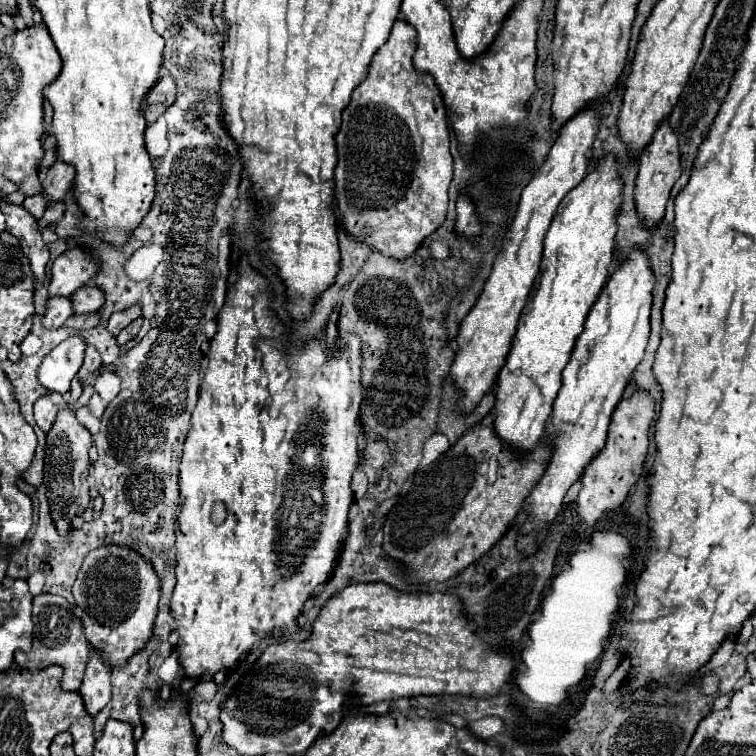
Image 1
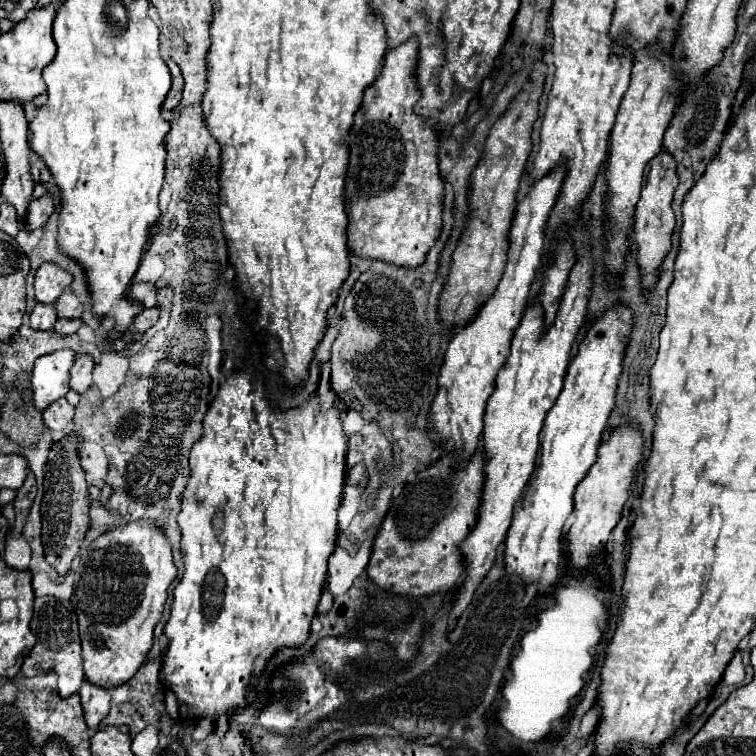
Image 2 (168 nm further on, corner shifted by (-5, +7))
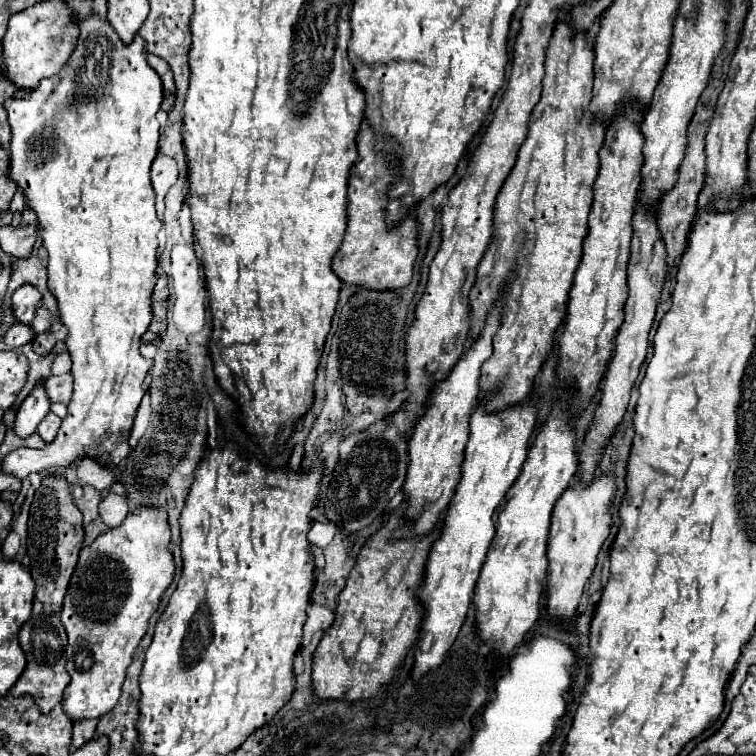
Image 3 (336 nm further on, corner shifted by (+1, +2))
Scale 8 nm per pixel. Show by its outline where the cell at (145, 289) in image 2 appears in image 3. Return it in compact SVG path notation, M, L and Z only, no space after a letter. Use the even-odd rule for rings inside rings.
M159 275L159 281L155 285L155 291L153 291L153 303L157 301L163 301L169 297L169 289L167 289L167 275Z

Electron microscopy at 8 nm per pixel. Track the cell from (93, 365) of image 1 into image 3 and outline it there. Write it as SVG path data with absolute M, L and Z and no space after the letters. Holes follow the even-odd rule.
M57 375L45 381L45 393L49 393L51 403L67 403L73 393L73 375Z

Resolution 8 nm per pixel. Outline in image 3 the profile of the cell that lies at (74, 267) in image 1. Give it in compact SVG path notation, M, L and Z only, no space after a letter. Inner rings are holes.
M33 285L19 287L11 297L11 309L15 315L15 321L21 325L29 325L35 317L35 307L41 301L41 293Z

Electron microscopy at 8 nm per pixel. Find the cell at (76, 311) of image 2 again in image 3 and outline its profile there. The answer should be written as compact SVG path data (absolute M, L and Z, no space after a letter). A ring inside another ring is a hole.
M37 309L35 319L31 321L31 329L33 329L33 333L43 333L49 329L49 319L47 319L47 313L43 309Z

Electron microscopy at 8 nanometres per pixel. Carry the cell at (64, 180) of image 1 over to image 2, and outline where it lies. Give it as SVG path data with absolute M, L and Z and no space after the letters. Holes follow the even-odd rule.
M47 192L41 198L31 200L29 210L27 210L27 224L25 224L27 232L43 226L47 222L47 218L53 214L53 208L55 206L53 206L53 194L51 192Z

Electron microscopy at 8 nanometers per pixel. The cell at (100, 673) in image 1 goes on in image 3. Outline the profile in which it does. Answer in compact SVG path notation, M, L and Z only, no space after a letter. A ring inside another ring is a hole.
M83 719L83 721L73 723L71 749L77 749L77 747L81 747L83 743L87 743L89 739L93 739L93 735L95 735L95 725L97 725L97 719Z

